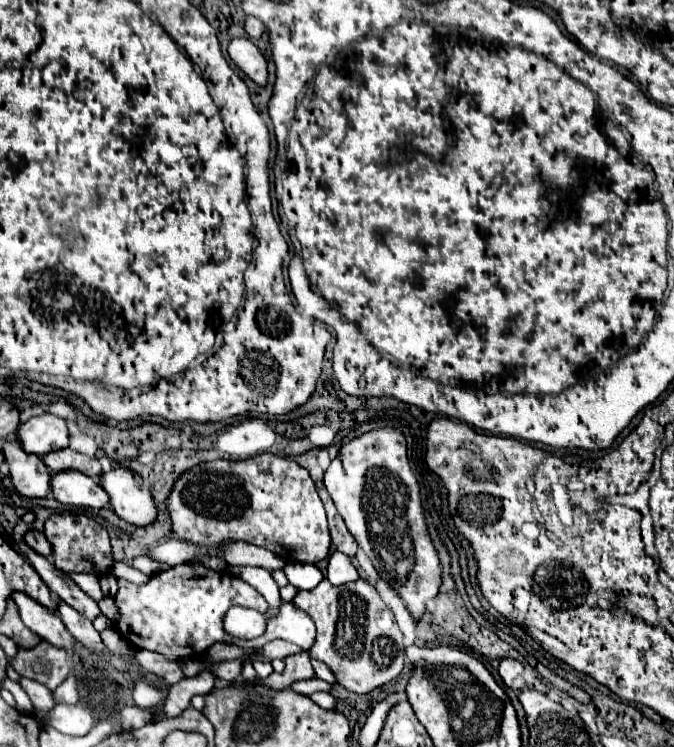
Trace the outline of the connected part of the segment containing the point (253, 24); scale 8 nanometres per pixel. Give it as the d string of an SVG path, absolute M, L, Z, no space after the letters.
M246 16L246 34L250 40L260 38L264 34L264 24L254 16Z

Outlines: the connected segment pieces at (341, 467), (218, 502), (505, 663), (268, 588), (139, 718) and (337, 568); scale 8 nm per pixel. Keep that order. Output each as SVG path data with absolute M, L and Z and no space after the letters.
M380 428L344 444L338 456L332 460L330 468L326 470L324 484L334 500L336 510L344 518L350 534L356 538L356 542L360 542L364 552L372 558L376 572L382 578L386 578L396 590L400 590L400 594L406 598L412 616L420 618L422 612L426 612L426 602L436 598L438 594L442 570L438 562L438 552L426 530L418 482L408 464L406 440L402 432L394 428Z
M258 454L244 462L204 462L186 472L168 498L174 534L200 546L242 540L274 552L284 562L318 564L328 556L326 512L308 470L288 458Z
M504 658L500 660L500 668L498 668L498 674L504 682L504 686L520 692L526 684L524 684L524 678L522 678L522 664L518 660L512 660L512 658Z
M232 566L232 572L246 580L248 584L252 584L270 604L270 610L268 610L268 616L274 616L278 614L278 606L280 606L280 592L278 592L278 584L276 580L272 578L272 574L264 568L252 568L252 566Z
M130 706L130 708L124 708L118 712L120 720L122 720L122 726L124 730L134 730L134 728L140 728L144 724L148 724L152 720L152 714L150 710L144 710L144 708L138 708L138 706Z
M334 552L330 562L328 562L328 576L326 578L330 580L330 584L342 586L342 584L348 584L352 580L358 580L358 572L352 566L348 556L344 556L342 552Z

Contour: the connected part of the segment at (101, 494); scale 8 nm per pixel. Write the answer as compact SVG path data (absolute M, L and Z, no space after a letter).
M68 470L54 474L52 478L52 494L58 502L74 508L106 508L110 504L110 498L106 490L90 476Z

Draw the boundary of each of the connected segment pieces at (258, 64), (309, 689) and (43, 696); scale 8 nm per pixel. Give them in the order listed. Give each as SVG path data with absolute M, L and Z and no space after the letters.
M234 38L228 46L228 54L232 62L258 86L266 86L268 72L266 72L266 60L260 54L260 50L248 40L248 38Z
M320 678L302 680L302 682L294 682L294 684L292 684L292 690L298 692L298 694L304 694L304 696L310 696L310 694L316 692L316 690L330 690L330 688L332 688L332 686L326 684L326 682L320 680Z
M20 678L18 684L24 688L24 692L28 694L28 698L30 698L32 704L34 704L34 708L36 708L40 714L50 712L50 710L54 708L54 698L52 698L52 694L50 694L50 690L48 690L46 686L42 686L40 682L28 680L28 678Z

